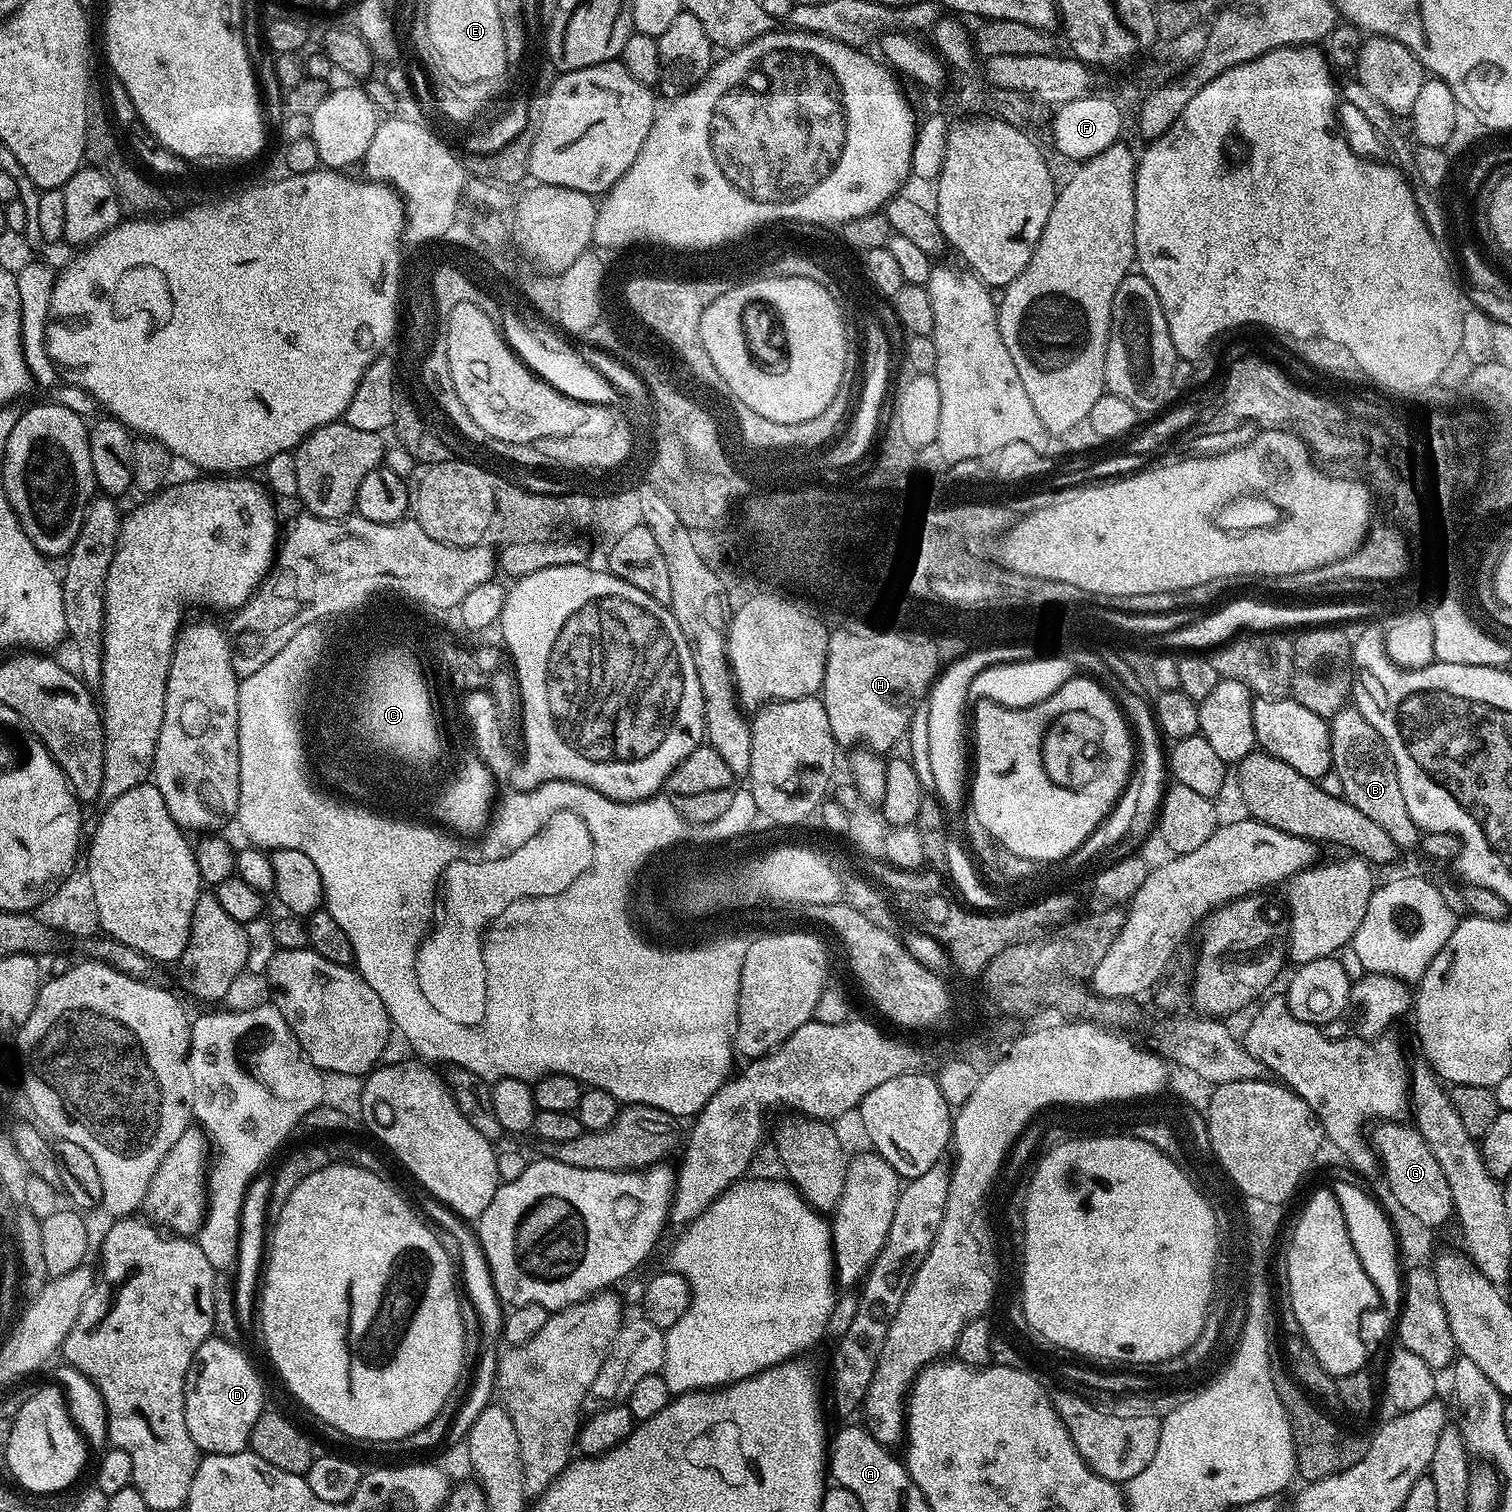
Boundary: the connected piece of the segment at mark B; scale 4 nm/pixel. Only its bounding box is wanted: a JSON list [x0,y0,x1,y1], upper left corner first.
[1328,704,1422,849]

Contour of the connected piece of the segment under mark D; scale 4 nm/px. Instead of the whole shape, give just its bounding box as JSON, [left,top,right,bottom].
[184,1334,265,1456]

